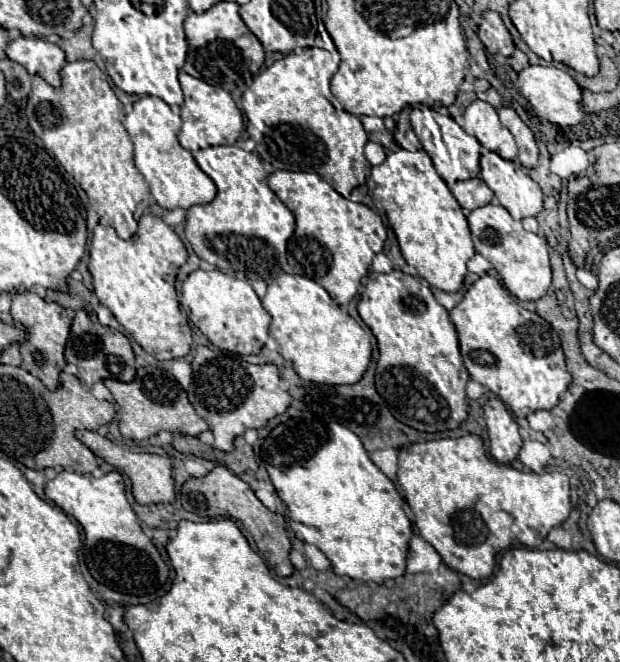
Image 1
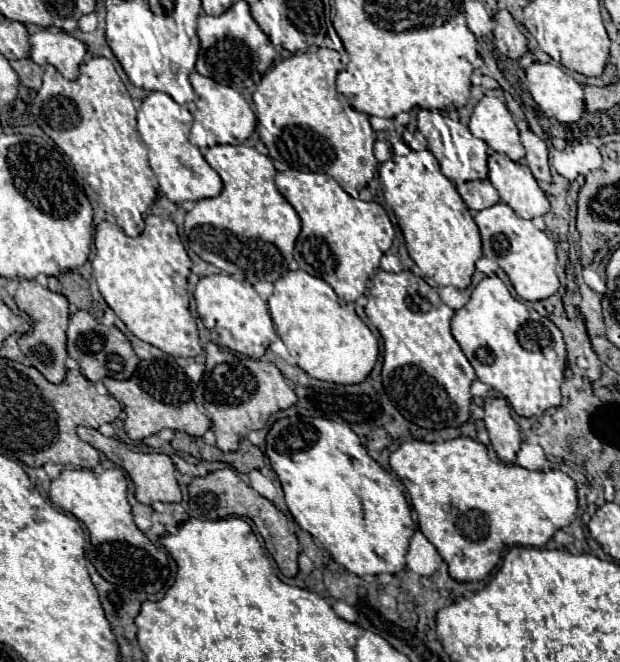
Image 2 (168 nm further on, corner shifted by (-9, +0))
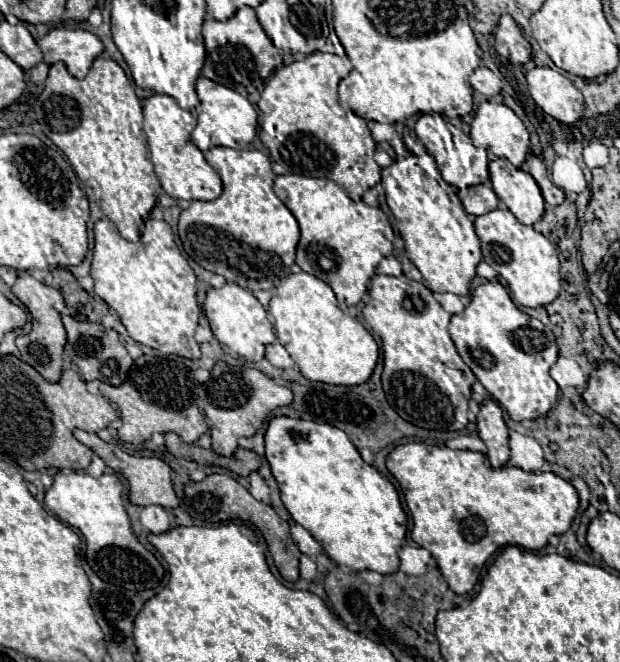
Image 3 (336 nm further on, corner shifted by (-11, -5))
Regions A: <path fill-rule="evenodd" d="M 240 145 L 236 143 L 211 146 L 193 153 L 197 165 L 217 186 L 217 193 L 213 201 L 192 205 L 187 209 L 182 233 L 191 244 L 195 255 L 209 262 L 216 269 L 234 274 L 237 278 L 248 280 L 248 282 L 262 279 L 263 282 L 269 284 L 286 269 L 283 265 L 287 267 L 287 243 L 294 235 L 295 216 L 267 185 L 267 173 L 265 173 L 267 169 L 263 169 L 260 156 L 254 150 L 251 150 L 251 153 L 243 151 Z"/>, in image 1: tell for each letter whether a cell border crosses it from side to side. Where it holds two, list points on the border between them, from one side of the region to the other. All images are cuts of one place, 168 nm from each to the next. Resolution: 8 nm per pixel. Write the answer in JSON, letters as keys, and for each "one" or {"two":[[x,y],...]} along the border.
{"A":"one"}

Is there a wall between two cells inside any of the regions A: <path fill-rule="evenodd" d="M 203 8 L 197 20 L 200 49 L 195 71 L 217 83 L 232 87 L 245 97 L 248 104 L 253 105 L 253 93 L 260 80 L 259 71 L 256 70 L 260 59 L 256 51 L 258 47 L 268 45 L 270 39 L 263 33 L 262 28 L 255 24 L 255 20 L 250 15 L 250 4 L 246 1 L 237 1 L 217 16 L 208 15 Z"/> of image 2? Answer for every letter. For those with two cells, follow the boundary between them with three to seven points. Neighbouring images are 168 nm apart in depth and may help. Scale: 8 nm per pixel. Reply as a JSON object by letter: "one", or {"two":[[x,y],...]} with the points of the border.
{"A":"one"}

